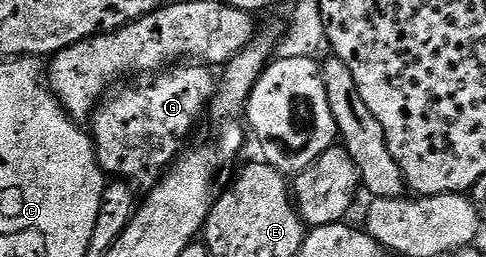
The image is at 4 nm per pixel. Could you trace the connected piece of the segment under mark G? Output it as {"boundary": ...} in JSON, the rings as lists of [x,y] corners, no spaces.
{"boundary":[[[179,62],[157,75],[139,75],[137,79],[130,82],[135,84],[130,84],[127,88],[119,87],[113,94],[107,95],[95,108],[93,117],[89,121],[94,152],[98,156],[98,164],[103,172],[129,182],[135,189],[136,187],[142,188],[141,190],[155,188],[158,181],[166,175],[172,162],[183,155],[187,147],[186,139],[193,134],[194,127],[201,122],[202,116],[204,120],[207,115],[208,105],[216,91],[216,76],[210,72],[213,71],[201,62]]]}

